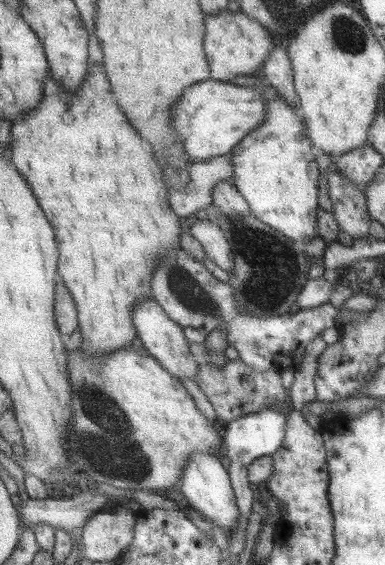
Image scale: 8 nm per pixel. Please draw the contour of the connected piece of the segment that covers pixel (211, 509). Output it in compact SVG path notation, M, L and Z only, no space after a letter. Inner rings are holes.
M205 451L190 455L181 477L179 491L184 495L184 502L200 511L214 526L231 533L238 528L239 509L236 496L231 486L229 472L220 462L219 456L206 455Z

